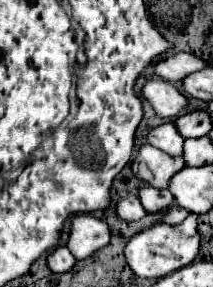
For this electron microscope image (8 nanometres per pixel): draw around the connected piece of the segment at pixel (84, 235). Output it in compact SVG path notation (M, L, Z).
M94 215L74 217L68 249L74 253L76 259L88 259L108 243L110 243L110 227L106 221L96 219Z

